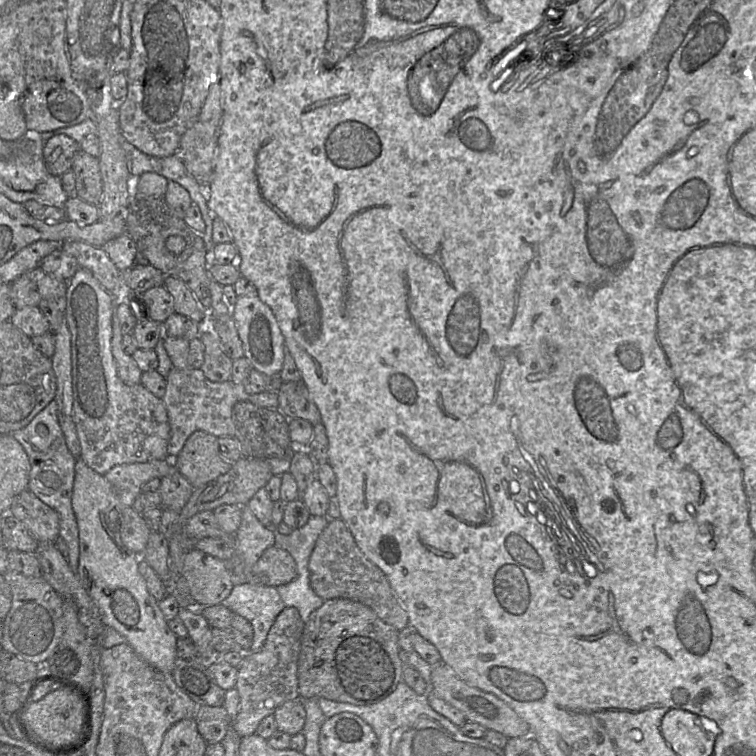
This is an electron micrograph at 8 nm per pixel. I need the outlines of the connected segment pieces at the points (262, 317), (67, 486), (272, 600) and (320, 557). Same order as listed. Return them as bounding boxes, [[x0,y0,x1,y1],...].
[[231,295,285,377],[12,399,79,574],[222,582,285,652],[309,519,408,631]]

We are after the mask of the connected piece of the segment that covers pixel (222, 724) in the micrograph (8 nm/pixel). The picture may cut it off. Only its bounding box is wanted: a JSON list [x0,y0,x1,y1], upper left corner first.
[194,706,229,744]

